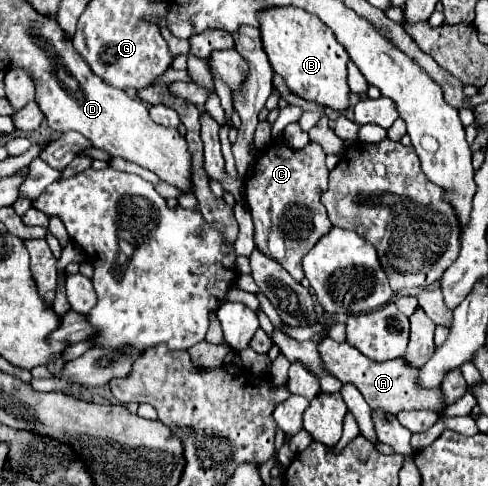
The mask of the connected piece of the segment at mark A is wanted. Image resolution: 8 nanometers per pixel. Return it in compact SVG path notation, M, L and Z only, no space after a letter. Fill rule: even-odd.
M325 337L319 343L319 353L321 353L325 367L339 381L357 385L357 389L363 393L363 397L371 409L385 409L387 413L393 413L393 415L397 415L399 411L405 411L405 409L429 409L435 413L445 409L445 399L443 399L441 387L439 389L419 389L419 383L415 381L415 377L419 377L419 367L411 367L403 357L385 361L385 363L377 363L377 361L363 357L349 343L337 343L331 337Z

